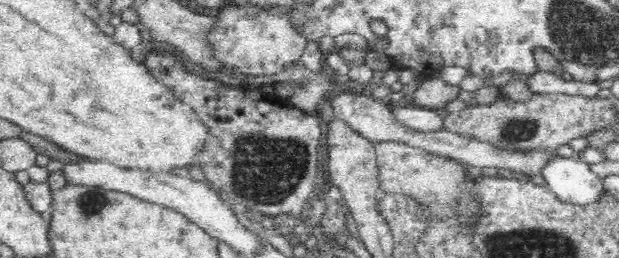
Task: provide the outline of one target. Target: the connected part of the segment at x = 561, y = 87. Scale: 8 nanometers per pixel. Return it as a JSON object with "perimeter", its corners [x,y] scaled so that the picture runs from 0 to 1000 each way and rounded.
{"perimeter":[[[869,271],[861,291],[850,298],[850,310],[859,360],[935,360],[955,376],[969,349],[968,322],[932,314],[913,287],[900,291],[887,275]]]}

